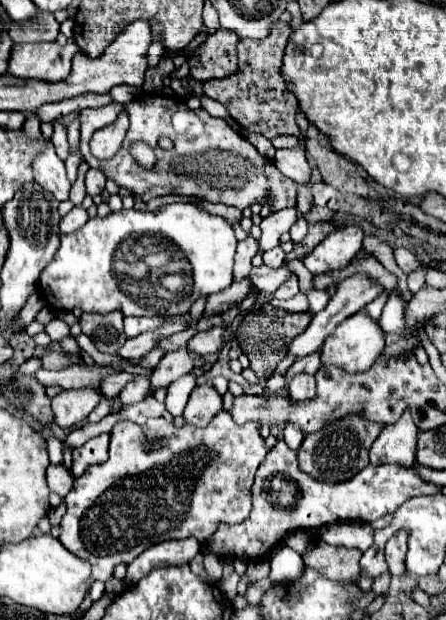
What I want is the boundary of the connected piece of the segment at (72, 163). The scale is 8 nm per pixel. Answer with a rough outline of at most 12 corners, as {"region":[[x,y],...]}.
{"region":[[81,153],[69,155],[67,165],[67,177],[71,183],[77,181],[77,167],[83,161]]}

